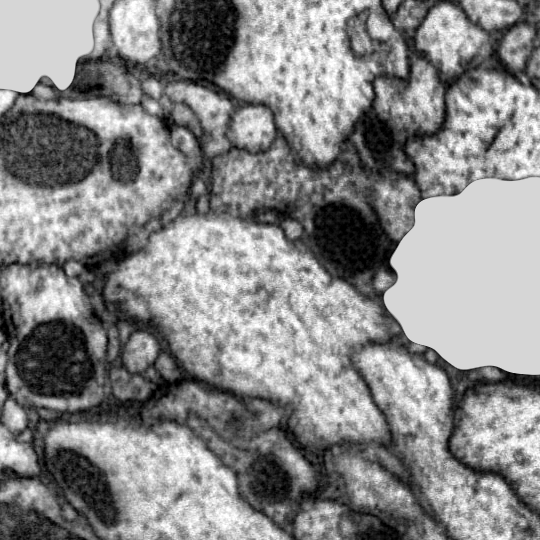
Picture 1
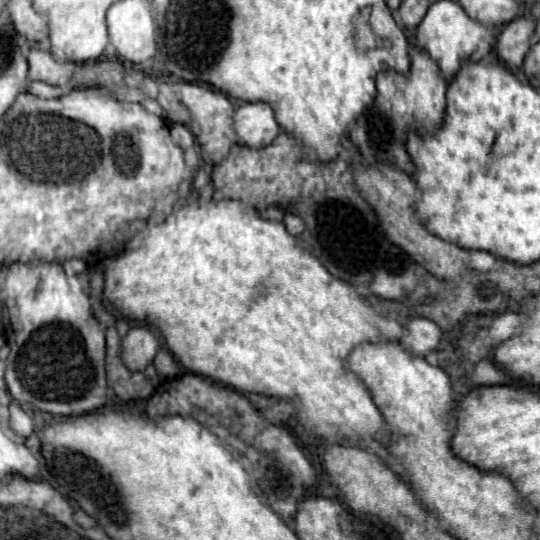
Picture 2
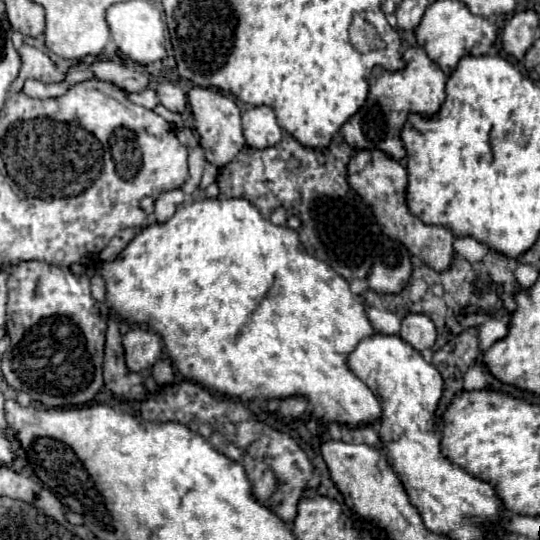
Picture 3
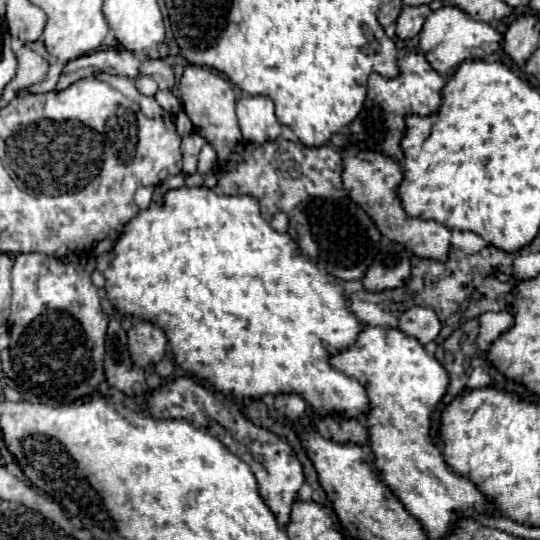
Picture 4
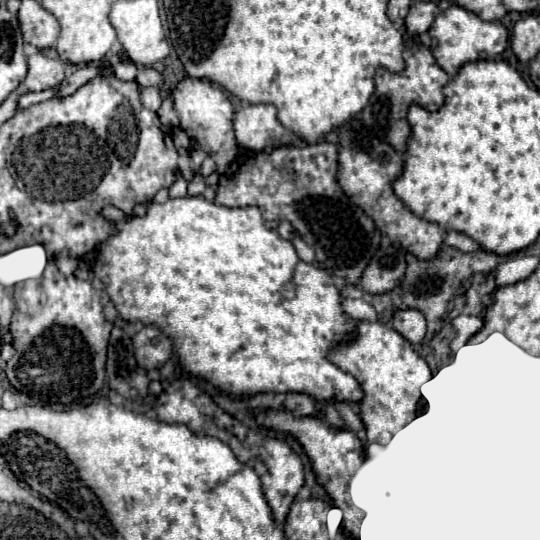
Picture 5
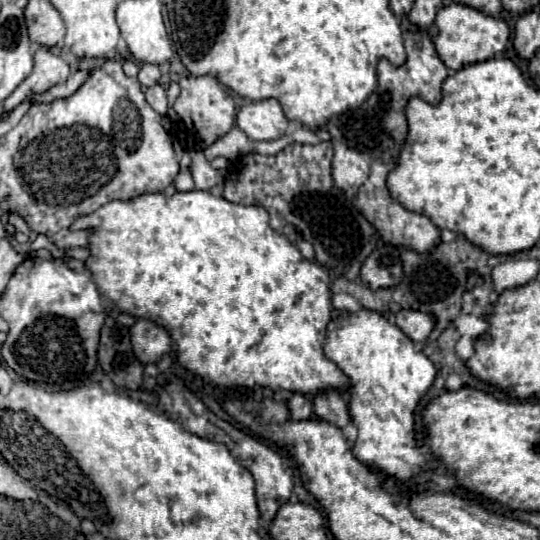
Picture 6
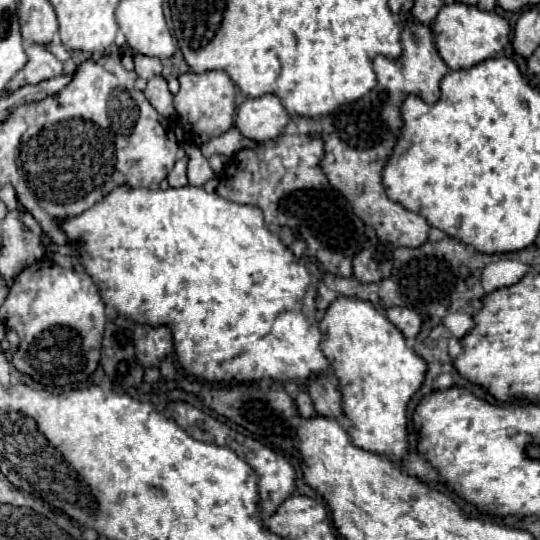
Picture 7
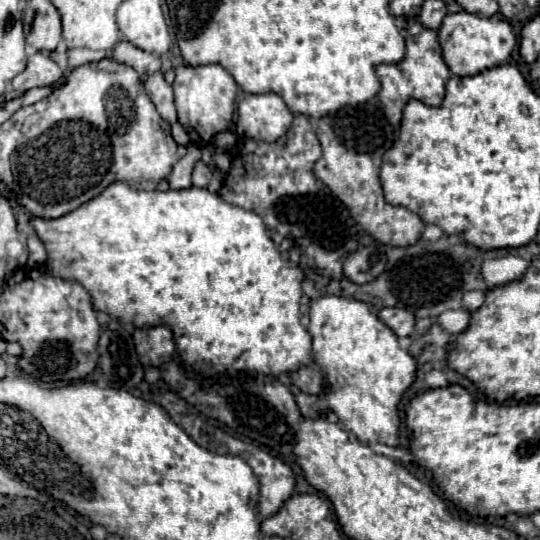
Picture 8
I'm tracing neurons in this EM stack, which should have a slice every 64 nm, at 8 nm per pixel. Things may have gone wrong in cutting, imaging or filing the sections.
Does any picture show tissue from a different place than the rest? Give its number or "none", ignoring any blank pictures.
none

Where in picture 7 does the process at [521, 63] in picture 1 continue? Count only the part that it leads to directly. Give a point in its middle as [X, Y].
[532, 29]

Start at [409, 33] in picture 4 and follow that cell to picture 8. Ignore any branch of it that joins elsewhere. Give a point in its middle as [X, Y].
[433, 13]

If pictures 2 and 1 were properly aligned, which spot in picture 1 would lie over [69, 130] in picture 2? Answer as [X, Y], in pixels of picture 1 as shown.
[68, 133]

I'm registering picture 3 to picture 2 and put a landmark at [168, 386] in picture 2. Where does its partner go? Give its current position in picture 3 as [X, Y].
[163, 393]

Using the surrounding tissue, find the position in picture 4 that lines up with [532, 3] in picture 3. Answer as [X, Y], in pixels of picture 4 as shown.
[532, 11]

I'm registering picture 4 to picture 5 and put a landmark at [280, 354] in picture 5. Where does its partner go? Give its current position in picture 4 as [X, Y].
[271, 353]

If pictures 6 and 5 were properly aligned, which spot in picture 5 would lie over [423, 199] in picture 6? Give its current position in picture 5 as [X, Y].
[424, 199]

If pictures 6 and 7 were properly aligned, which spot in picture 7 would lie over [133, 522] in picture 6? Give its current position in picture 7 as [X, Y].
[133, 524]

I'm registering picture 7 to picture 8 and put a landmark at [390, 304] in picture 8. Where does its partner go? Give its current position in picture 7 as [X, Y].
[394, 302]

